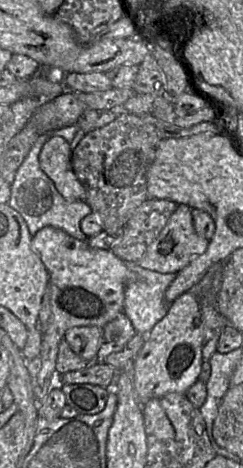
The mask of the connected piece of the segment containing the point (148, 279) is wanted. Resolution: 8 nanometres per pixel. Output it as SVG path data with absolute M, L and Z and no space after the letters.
M125 262L134 279L125 286L124 314L137 333L148 333L167 313L164 293L175 278L172 273L146 270L136 262Z

